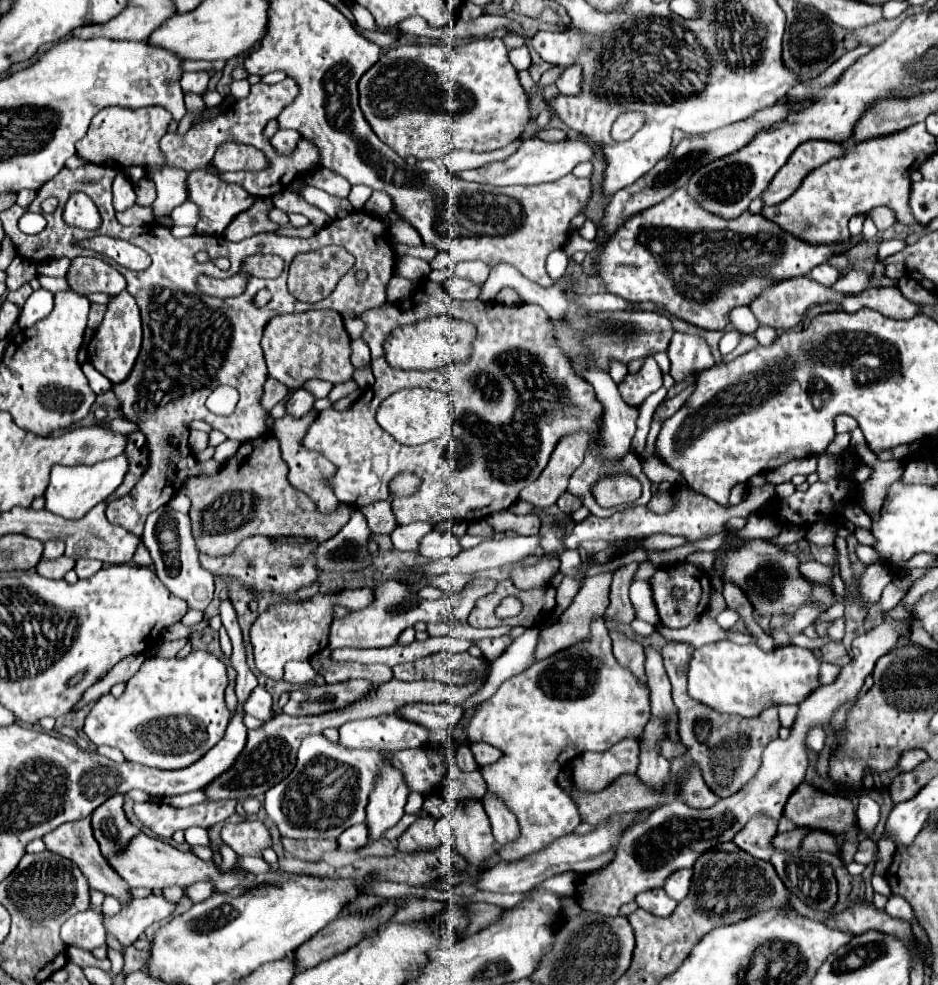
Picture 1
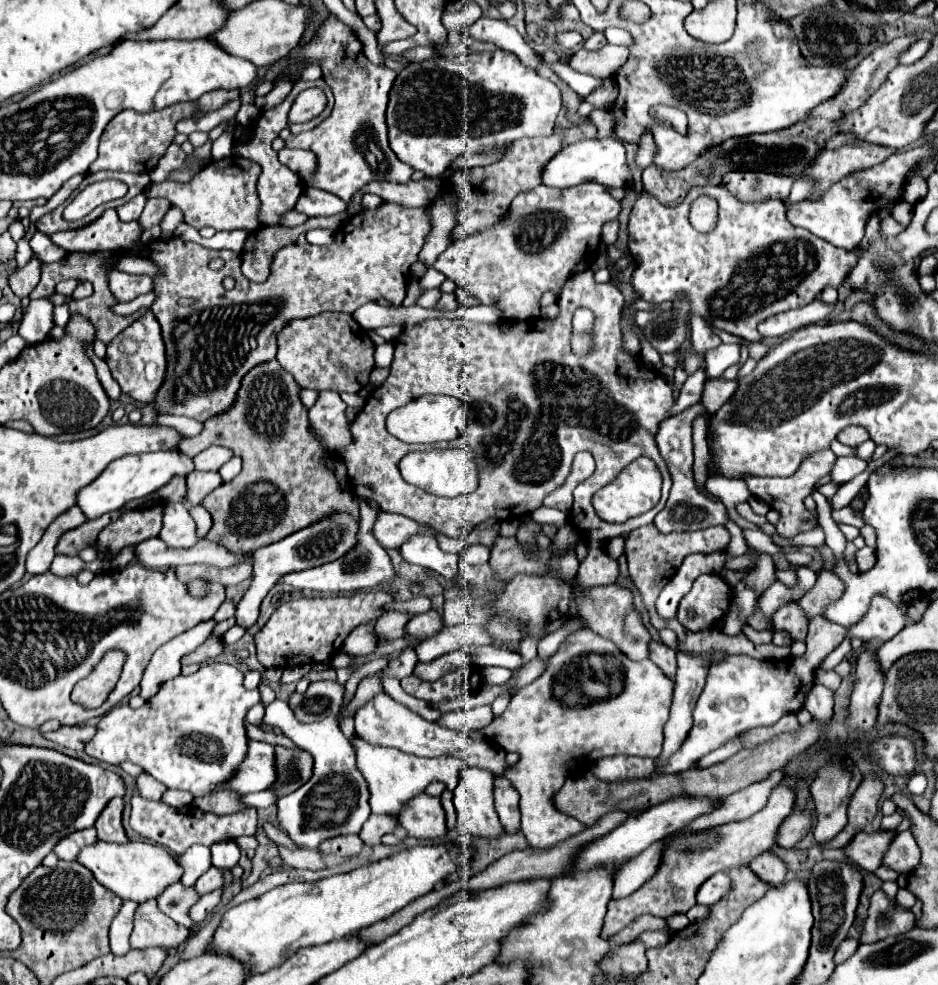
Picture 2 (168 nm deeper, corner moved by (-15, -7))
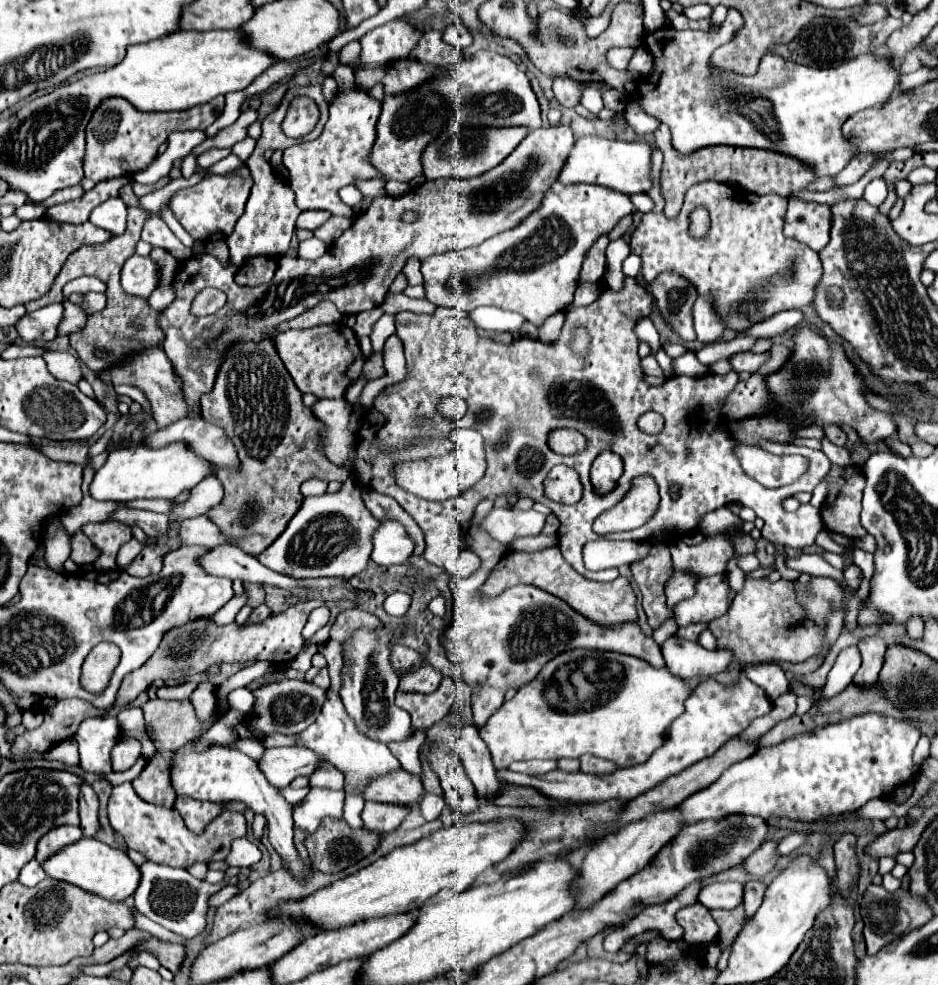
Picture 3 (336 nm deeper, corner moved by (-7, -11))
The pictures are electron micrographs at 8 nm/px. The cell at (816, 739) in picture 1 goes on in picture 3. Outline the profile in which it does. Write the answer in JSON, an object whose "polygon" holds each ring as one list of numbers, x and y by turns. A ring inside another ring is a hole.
{"polygon":[[856,646,844,648,836,660,836,664,832,666,830,674,828,674,828,682,824,688,820,688,820,696,814,700,814,704,832,698,836,694,840,694,842,690,848,688,848,684,852,684,854,674,860,668,860,652]]}

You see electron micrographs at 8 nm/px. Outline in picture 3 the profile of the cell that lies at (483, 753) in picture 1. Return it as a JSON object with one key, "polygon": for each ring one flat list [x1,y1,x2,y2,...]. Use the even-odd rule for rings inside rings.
{"polygon":[[522,760,522,762,512,762,510,770,534,776,534,774,546,774,546,772,558,770,558,766,554,760]]}

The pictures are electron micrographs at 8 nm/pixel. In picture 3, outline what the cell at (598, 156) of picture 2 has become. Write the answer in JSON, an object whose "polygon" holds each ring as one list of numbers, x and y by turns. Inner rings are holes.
{"polygon":[[586,136,576,140,568,160,564,162,558,182,560,184,598,184,624,194,640,194,650,188,650,146,646,142,622,142,598,136]]}

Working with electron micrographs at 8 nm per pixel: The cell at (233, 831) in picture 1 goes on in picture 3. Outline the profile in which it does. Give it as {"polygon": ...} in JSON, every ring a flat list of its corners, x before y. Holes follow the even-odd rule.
{"polygon":[[246,837,236,839,232,843,232,850,230,850,225,861,231,867,249,868,260,860,260,850]]}

